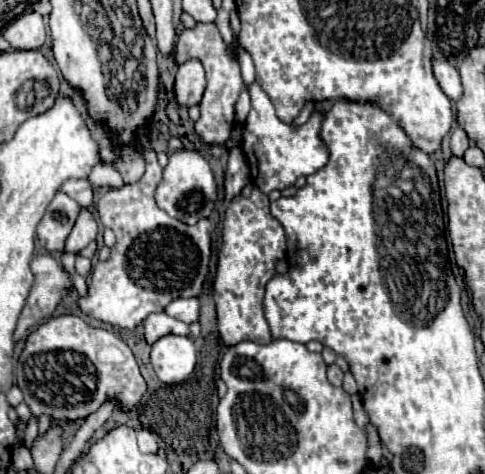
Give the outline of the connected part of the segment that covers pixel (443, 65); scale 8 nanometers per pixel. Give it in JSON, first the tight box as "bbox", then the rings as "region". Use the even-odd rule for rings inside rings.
{"bbox":[432,62,462,100],"region":[[[432,62],[434,68],[434,76],[442,88],[442,92],[450,98],[450,100],[458,100],[462,96],[462,84],[460,84],[460,74],[454,66],[450,66],[448,62]]]}

